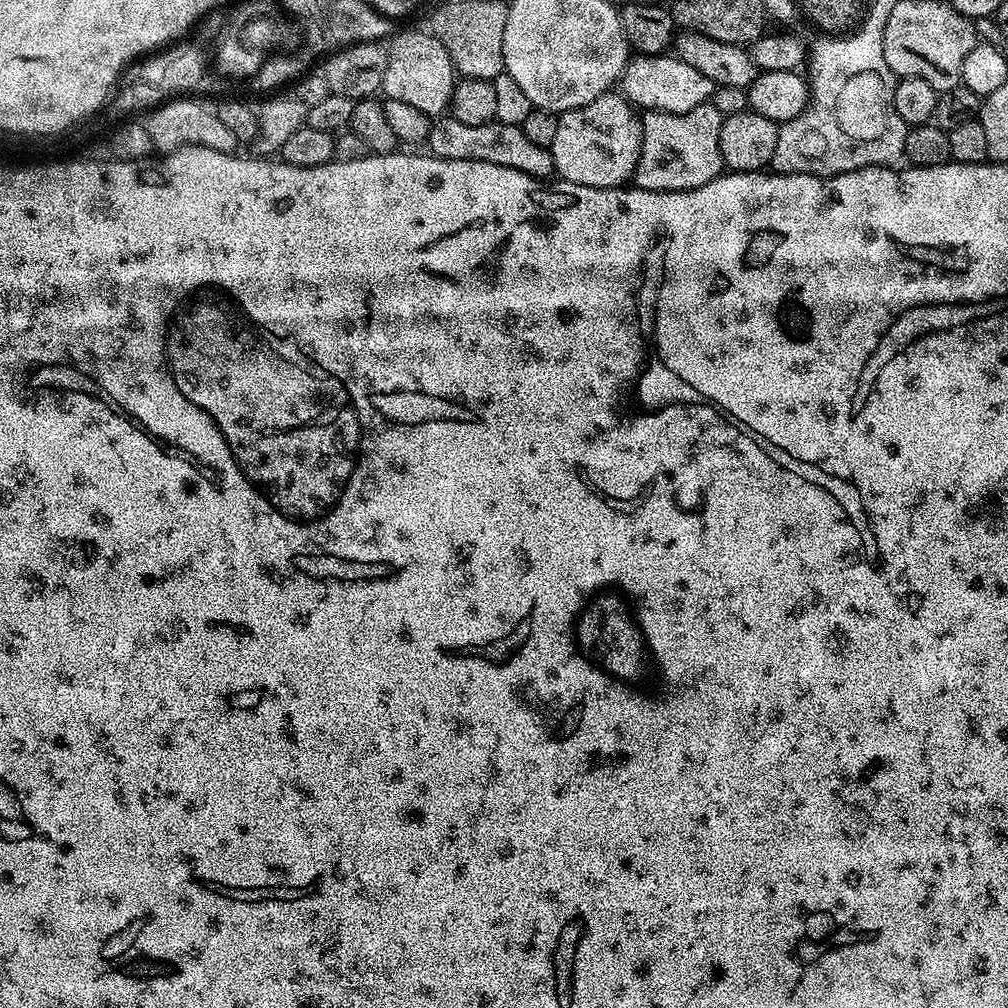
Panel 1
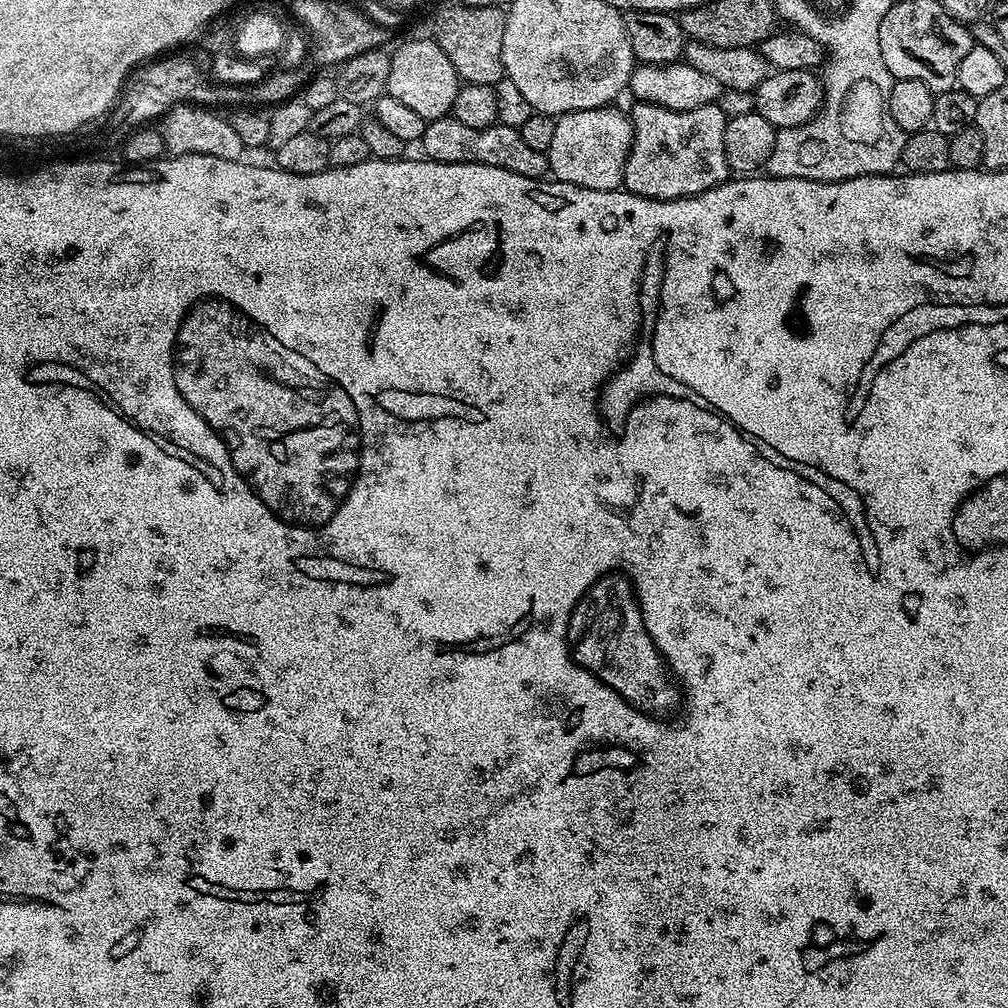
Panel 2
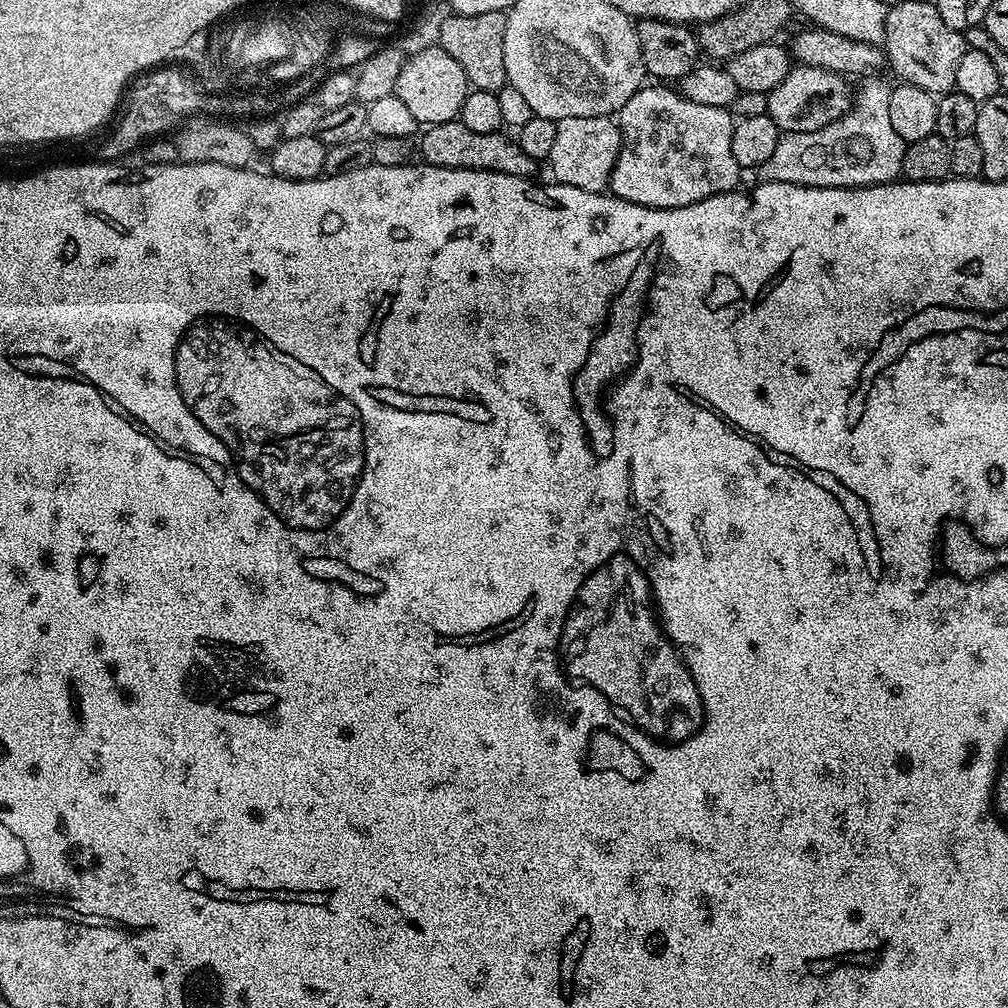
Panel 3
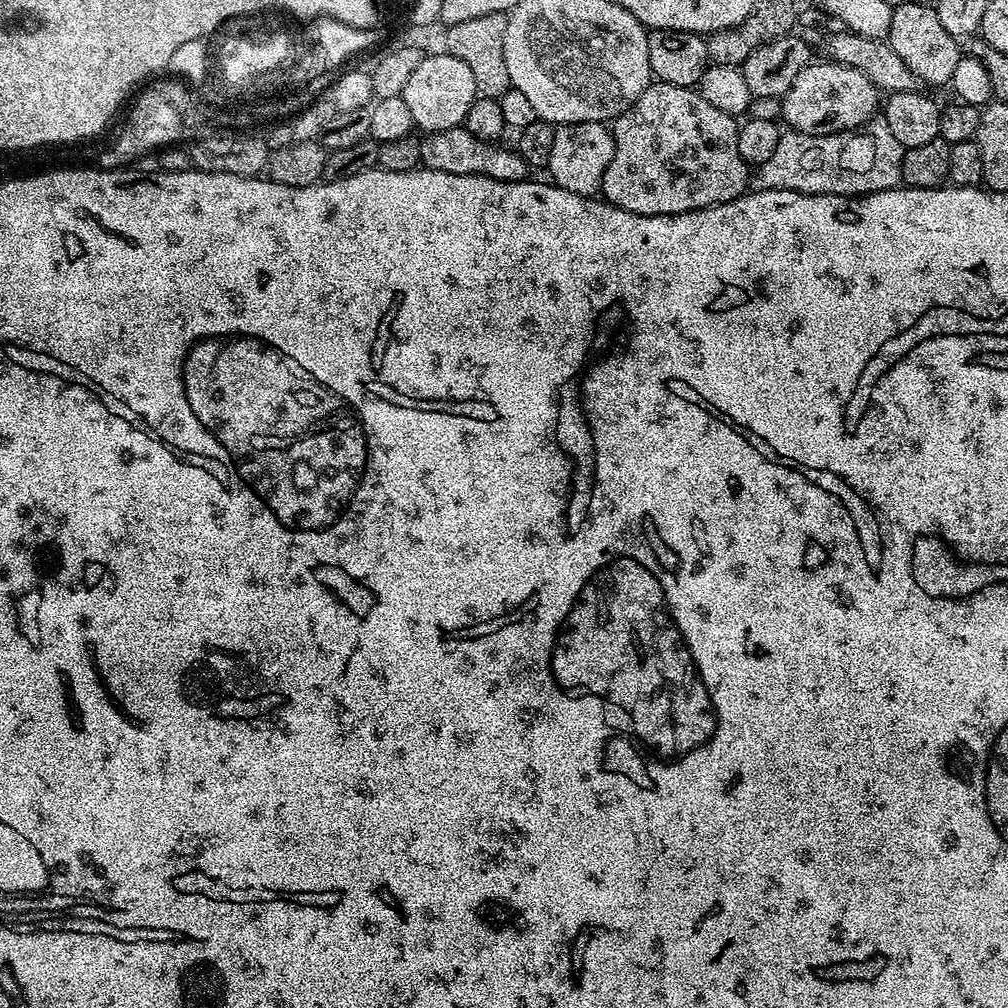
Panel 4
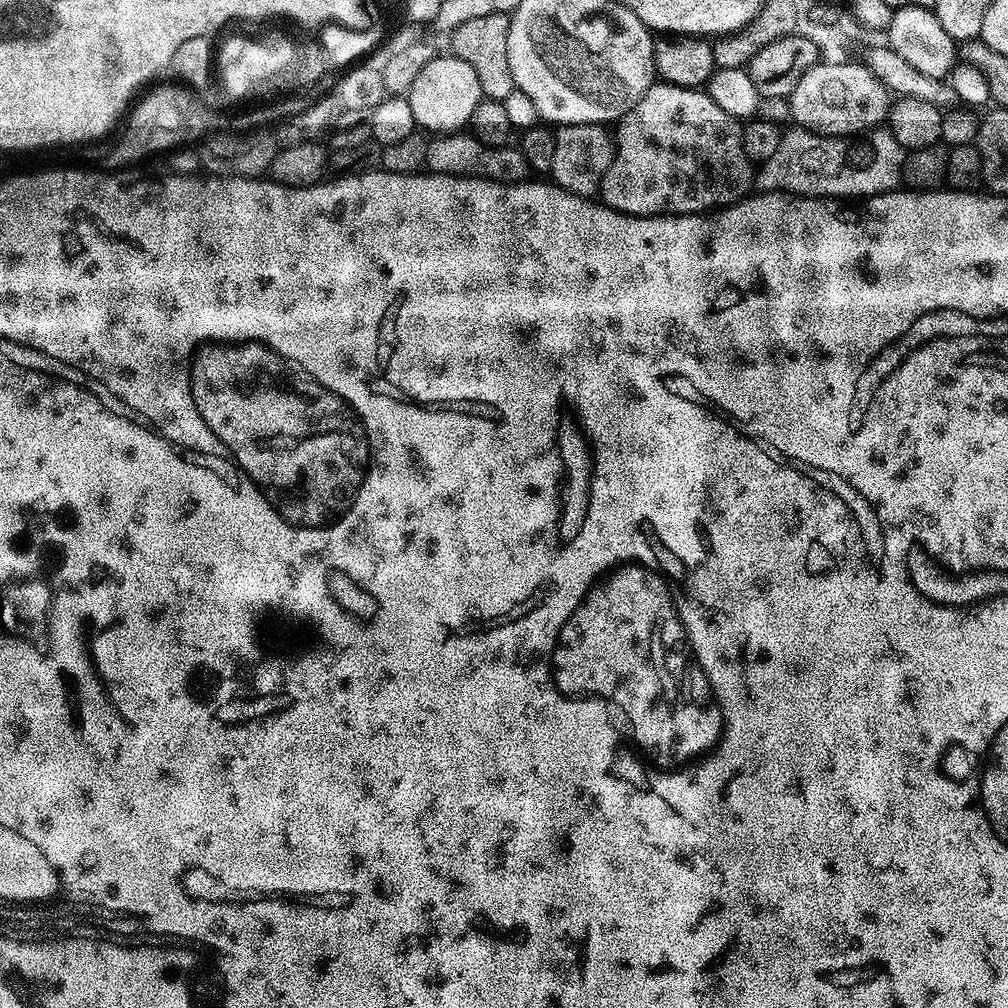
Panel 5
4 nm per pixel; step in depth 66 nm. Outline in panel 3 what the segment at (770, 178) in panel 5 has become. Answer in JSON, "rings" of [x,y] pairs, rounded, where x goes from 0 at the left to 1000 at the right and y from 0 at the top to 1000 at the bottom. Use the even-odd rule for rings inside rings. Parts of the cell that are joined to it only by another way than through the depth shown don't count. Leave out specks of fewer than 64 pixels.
{"rings":[[[861,77],[851,87],[851,101],[846,102],[842,111],[835,118],[828,119],[823,125],[815,125],[815,129],[807,131],[779,131],[775,134],[772,145],[768,145],[768,153],[760,157],[760,161],[752,169],[755,180],[784,181],[809,187],[858,187],[864,183],[884,183],[895,175],[895,157],[898,142],[891,133],[887,133],[887,125],[883,125],[883,87],[873,77]]]}

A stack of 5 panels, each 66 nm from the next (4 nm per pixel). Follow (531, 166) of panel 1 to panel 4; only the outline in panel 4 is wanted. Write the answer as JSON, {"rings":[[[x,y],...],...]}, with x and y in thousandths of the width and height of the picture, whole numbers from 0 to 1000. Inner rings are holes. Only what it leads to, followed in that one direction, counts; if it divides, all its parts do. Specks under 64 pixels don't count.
{"rings":[[[457,125],[426,131],[417,141],[417,161],[427,169],[438,169],[442,173],[466,173],[467,175],[481,175],[498,181],[514,181],[523,179],[526,175],[524,162],[519,159],[511,146],[499,147],[499,142],[470,137],[464,128]]]}

